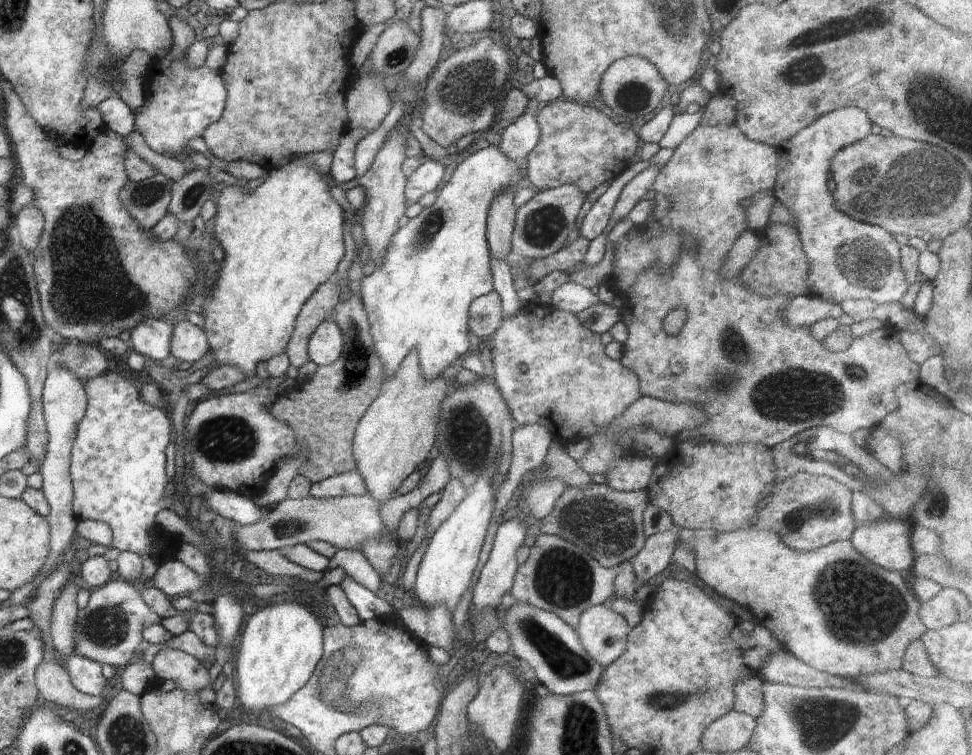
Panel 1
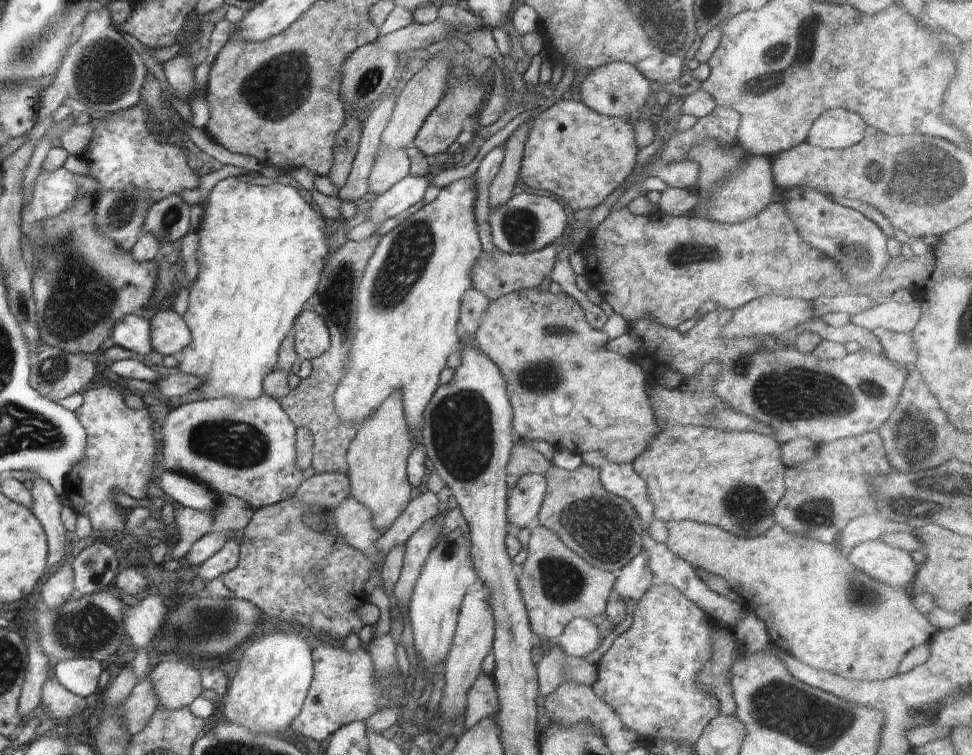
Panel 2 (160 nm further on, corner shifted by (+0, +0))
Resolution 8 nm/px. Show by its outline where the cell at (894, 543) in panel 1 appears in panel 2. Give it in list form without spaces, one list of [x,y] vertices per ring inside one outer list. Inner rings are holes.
[[[880,539],[856,546],[848,560],[866,576],[891,587],[907,588],[917,575],[911,553],[883,543]]]

